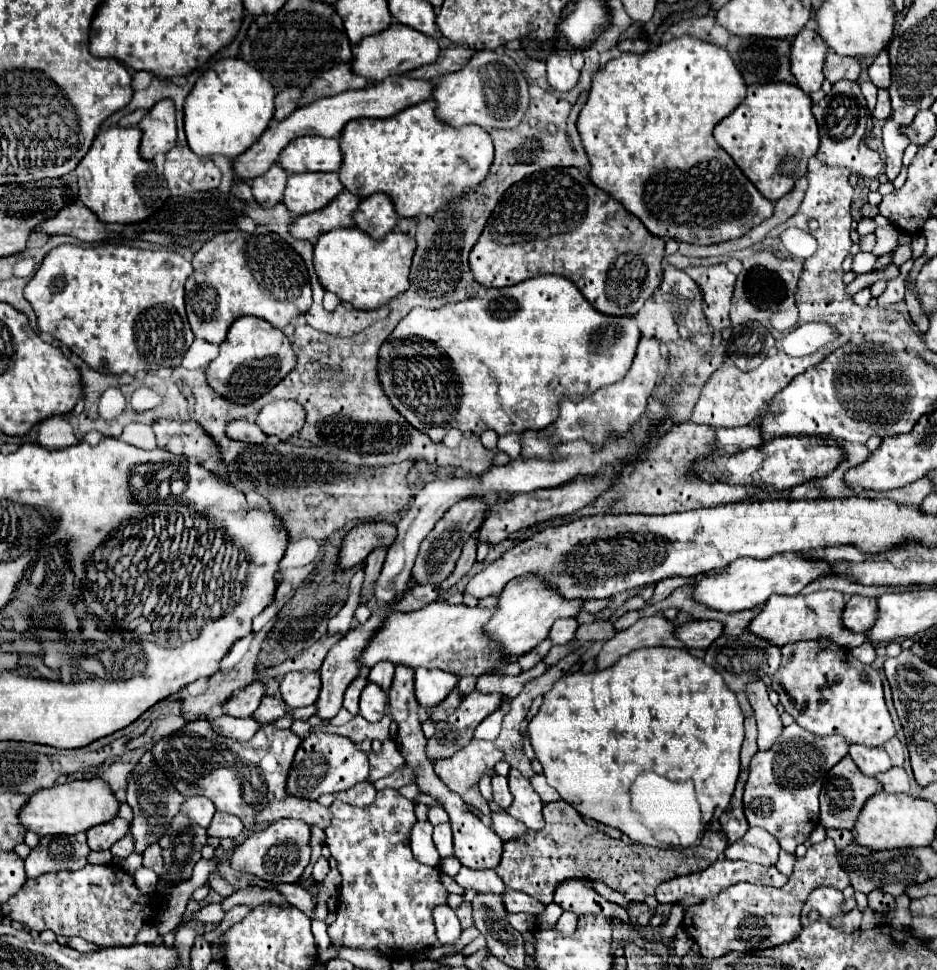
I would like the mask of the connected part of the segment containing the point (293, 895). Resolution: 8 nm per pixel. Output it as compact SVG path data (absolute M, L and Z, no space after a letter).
M273 884L273 888L279 890L291 906L299 908L301 912L305 912L311 920L315 918L315 906L317 906L317 904L315 904L313 896L311 896L307 890L303 890L303 888L297 886L297 884Z

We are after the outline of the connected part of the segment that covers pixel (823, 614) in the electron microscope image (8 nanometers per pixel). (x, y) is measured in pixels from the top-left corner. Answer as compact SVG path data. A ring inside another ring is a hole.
M819 590L813 594L797 594L797 596L771 596L763 610L751 620L749 632L753 632L755 636L777 644L777 646L785 646L785 644L793 644L793 642L817 640L819 638L829 638L835 644L843 646L843 648L857 648L861 646L867 636L865 634L855 634L851 630L847 630L845 626L841 626L841 614L845 608L845 596L841 592L835 590Z

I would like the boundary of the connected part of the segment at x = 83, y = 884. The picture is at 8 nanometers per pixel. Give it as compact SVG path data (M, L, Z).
M109 864L109 866L83 866L83 870L61 870L59 874L43 874L39 878L27 878L23 884L23 890L19 894L13 894L7 902L3 902L1 912L5 918L27 924L31 930L53 930L57 936L79 936L99 948L111 948L111 946L133 946L137 932L151 920L155 922L157 912L161 910L165 902L163 894L143 894L129 872Z

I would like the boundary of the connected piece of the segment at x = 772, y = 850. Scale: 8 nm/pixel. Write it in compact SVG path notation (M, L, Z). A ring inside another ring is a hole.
M749 828L747 834L725 850L729 860L757 862L763 866L775 866L779 856L779 842L763 828Z

